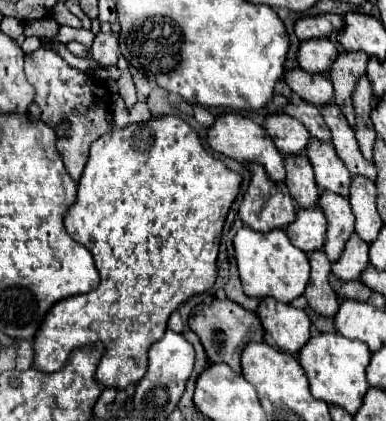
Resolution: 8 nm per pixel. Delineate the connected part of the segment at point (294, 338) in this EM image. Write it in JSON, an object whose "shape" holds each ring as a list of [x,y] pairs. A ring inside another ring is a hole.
{"shape":[[[263,298],[257,316],[265,328],[265,342],[281,352],[297,356],[311,338],[309,316],[305,310],[293,308],[291,304],[277,302],[275,298]]]}

